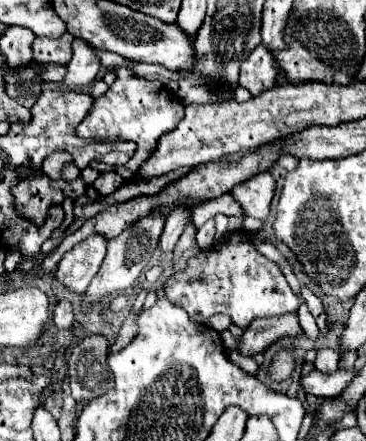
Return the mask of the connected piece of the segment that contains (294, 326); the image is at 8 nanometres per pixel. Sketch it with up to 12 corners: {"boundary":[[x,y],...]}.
{"boundary":[[298,314],[256,318],[238,352],[252,356],[286,334],[302,332]]}

